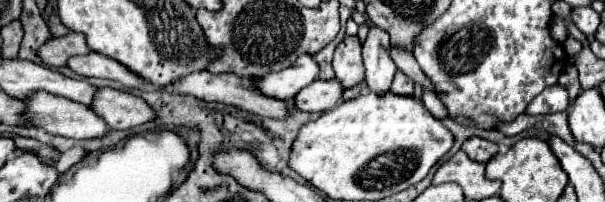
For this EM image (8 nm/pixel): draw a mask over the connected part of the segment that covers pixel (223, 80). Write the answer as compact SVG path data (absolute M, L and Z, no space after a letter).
M199 70L199 72L191 72L187 76L181 76L177 82L173 82L169 86L169 90L177 92L177 94L191 94L199 100L205 102L221 102L221 104L231 104L239 110L257 114L257 116L267 116L267 118L275 118L275 120L283 120L289 116L289 102L279 100L279 98L271 98L265 96L259 88L257 88L257 78L245 78L245 76L237 76L237 74L213 74L209 70Z

